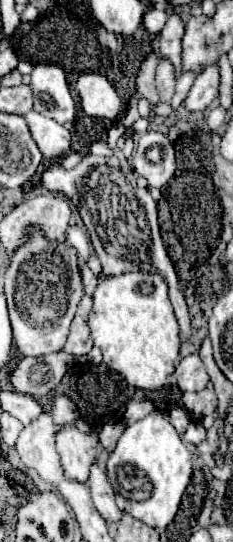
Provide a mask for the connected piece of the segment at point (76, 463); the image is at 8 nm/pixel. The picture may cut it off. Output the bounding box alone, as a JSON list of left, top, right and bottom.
[56,425,96,481]

